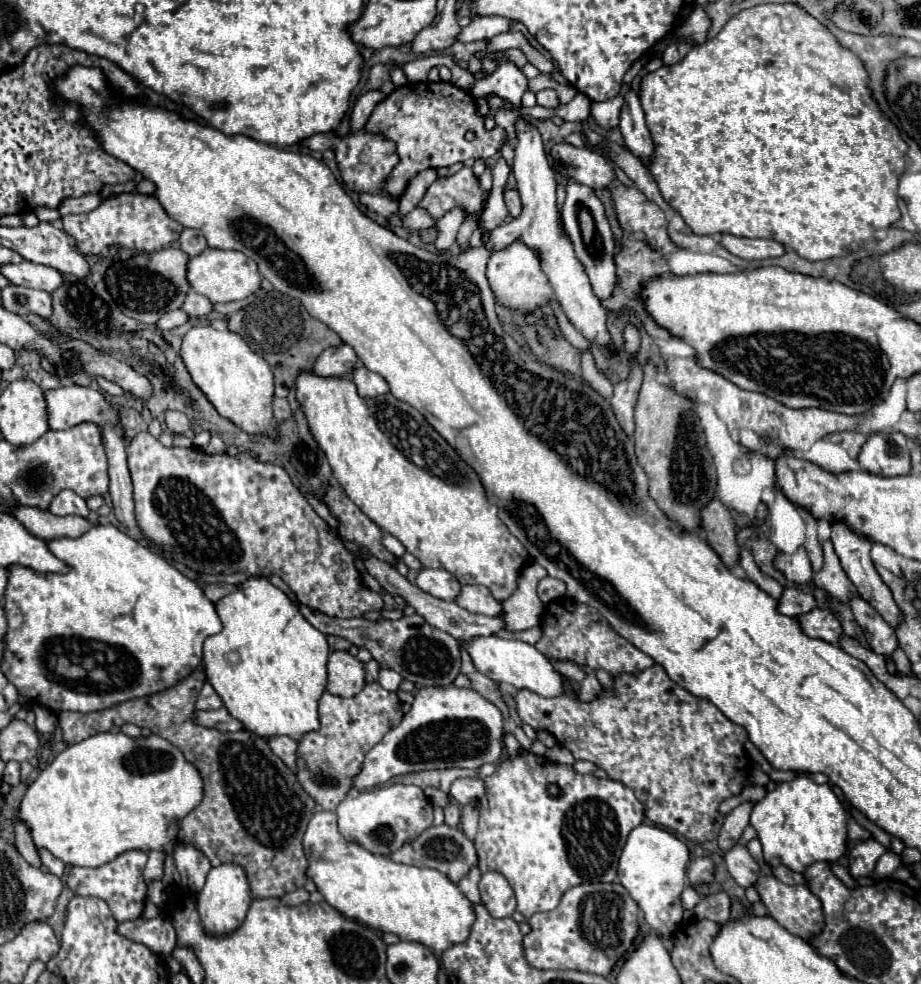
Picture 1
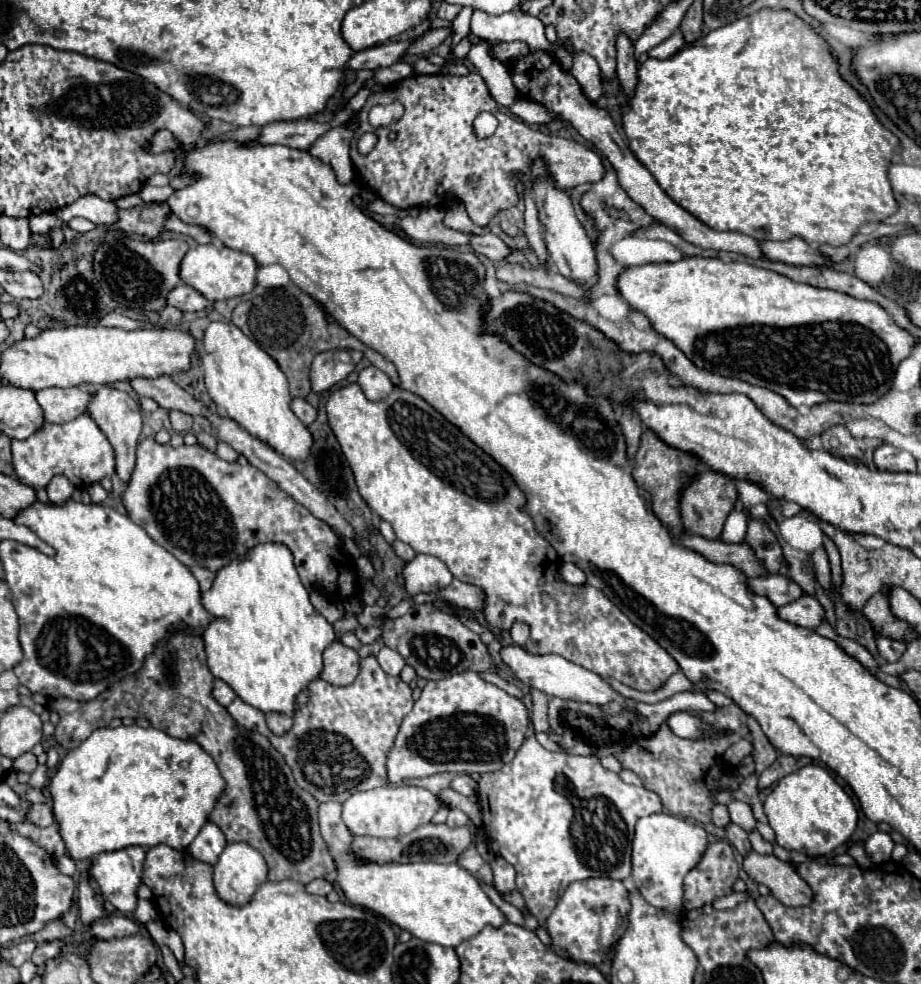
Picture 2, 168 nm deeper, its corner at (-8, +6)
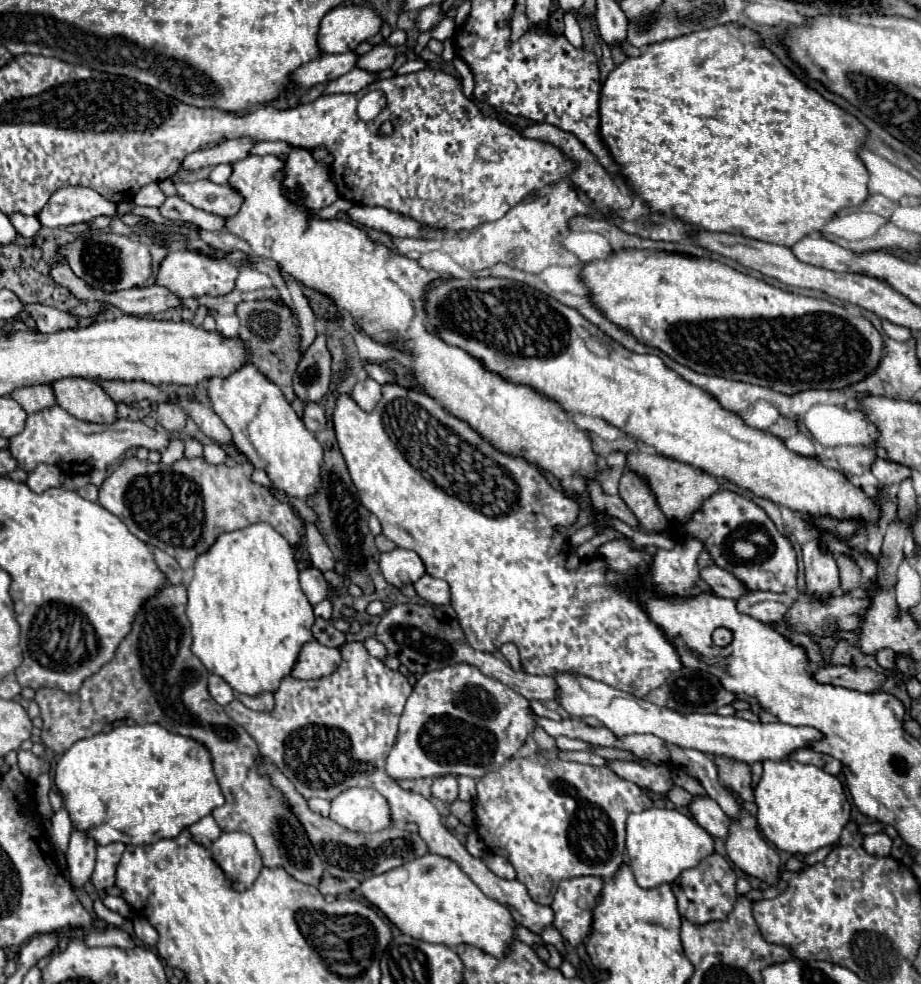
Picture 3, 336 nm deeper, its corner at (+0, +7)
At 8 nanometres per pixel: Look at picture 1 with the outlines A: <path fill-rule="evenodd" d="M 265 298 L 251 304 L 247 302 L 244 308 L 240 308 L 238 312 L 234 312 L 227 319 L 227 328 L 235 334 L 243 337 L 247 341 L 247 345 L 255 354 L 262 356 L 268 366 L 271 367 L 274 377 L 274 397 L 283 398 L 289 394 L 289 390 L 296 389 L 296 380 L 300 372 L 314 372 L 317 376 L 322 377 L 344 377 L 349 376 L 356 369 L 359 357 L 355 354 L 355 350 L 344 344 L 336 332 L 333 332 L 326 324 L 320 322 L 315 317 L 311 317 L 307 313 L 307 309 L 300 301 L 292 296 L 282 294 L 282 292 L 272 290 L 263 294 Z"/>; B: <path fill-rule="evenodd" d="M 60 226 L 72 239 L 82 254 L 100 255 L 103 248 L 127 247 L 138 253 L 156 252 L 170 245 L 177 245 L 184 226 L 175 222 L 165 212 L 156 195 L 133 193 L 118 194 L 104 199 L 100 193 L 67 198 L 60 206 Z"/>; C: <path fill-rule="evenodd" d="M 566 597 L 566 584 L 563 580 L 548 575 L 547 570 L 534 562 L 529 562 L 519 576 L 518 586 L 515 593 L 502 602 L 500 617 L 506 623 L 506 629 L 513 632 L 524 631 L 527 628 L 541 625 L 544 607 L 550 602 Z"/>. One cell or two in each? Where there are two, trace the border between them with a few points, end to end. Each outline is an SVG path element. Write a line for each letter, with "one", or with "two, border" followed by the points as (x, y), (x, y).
A: two, border (343, 343), (336, 347), (327, 347), (314, 361), (312, 370)
B: two, border (104, 200), (88, 212), (67, 213), (62, 217)
C: two, border (548, 575), (545, 575), (537, 583), (536, 588), (538, 598), (544, 606)

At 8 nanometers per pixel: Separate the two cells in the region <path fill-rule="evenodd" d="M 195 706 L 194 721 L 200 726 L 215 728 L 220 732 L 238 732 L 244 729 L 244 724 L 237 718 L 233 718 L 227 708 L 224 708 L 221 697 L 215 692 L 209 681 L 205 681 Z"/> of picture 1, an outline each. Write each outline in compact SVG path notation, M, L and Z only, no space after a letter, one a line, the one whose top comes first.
M205 681L203 689L199 692L199 697L196 700L196 711L218 710L224 707L219 694L215 692L209 681Z
M224 707L218 710L196 711L194 721L200 726L215 728L220 732L238 732L244 729L244 724L233 718Z

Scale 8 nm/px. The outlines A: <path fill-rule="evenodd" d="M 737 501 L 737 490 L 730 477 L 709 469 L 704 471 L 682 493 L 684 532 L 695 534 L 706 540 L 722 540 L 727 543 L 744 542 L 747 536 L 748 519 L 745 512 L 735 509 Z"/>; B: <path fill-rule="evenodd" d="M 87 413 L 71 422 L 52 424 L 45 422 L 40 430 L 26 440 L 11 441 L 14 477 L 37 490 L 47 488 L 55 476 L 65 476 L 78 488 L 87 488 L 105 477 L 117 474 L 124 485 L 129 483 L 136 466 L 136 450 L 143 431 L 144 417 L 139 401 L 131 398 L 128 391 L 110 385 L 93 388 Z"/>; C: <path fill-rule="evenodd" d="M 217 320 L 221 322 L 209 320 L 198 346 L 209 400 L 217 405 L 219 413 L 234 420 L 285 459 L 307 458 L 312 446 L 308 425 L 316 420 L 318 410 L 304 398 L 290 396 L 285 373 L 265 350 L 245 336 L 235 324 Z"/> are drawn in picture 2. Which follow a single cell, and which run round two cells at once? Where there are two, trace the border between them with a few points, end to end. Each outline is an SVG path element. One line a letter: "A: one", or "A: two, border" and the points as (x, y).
A: two, border (734, 507), (724, 521), (719, 536), (720, 539)
B: two, border (87, 412), (112, 448), (115, 471)
C: two, border (292, 397), (289, 402), (292, 413), (302, 423), (307, 425)

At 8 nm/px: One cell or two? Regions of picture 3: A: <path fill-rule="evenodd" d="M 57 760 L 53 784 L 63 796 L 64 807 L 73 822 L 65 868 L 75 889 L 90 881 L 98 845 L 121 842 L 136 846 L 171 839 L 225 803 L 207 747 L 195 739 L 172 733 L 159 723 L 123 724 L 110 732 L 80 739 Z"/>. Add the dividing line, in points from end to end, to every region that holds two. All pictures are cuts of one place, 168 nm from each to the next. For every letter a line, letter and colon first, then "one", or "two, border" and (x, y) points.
A: two, border (73, 828), (81, 829), (98, 844)

